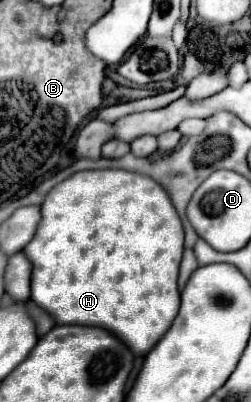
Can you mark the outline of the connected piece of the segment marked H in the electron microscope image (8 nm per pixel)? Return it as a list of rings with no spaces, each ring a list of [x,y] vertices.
[[[86,170],[86,172],[76,172],[64,182],[56,184],[44,198],[42,202],[42,220],[38,224],[38,232],[34,234],[34,240],[26,244],[22,252],[26,252],[28,260],[32,262],[32,280],[30,280],[30,300],[40,306],[44,312],[48,312],[56,324],[80,324],[80,326],[96,326],[104,328],[110,334],[114,334],[134,356],[146,356],[156,342],[164,336],[164,332],[170,328],[172,320],[178,314],[180,308],[180,292],[178,292],[178,264],[182,260],[182,250],[184,250],[184,230],[182,222],[168,198],[168,194],[158,186],[152,178],[136,174],[136,172],[126,172],[126,170]]]

